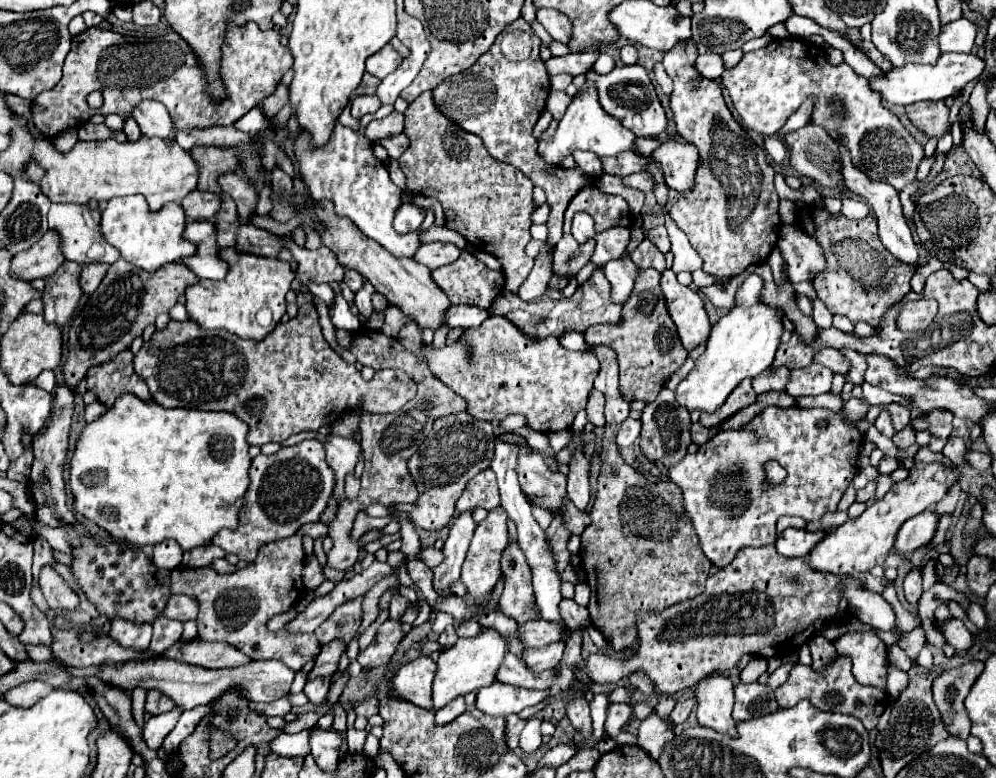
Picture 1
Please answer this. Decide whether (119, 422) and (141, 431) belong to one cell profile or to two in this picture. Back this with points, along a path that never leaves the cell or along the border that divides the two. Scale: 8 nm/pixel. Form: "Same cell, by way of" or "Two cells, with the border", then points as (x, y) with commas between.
Same cell, by way of (130, 430)

